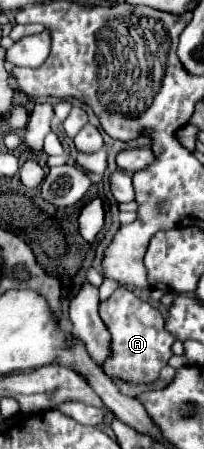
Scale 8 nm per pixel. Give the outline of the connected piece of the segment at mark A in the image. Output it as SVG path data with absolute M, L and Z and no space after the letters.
M118 289L110 299L100 301L100 317L112 337L112 359L104 363L104 373L132 385L154 383L160 377L162 367L166 367L174 355L172 343L176 341L176 337L166 331L162 313L150 303L138 299L132 291Z

